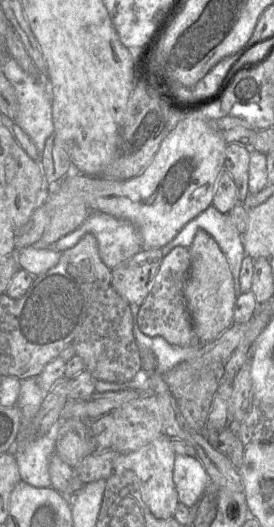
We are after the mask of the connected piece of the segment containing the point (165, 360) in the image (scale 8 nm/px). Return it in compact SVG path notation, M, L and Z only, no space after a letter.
M129 304L133 317L133 333L136 343L141 352L143 349L150 349L156 356L156 371L164 374L174 368L176 365L193 359L199 353L201 344L188 347L172 345L161 336L149 337L139 328L138 313L140 306Z

